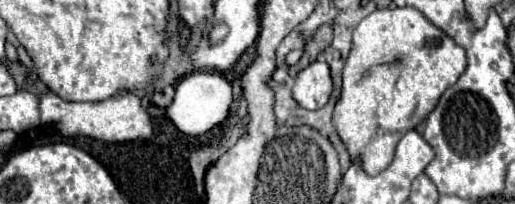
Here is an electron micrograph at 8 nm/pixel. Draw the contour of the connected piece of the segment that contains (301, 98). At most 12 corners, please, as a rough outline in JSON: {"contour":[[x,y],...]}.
{"contour":[[315,61],[297,75],[295,101],[323,107],[333,93],[331,69]]}

